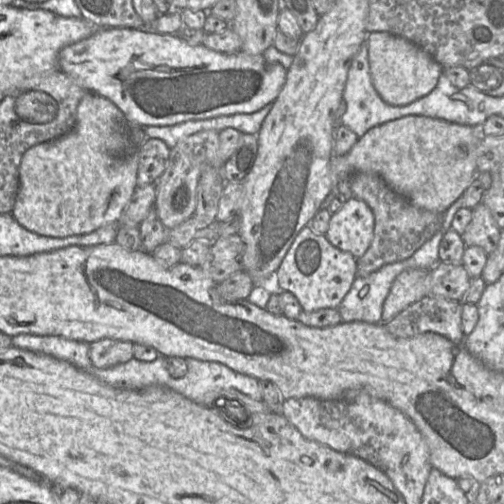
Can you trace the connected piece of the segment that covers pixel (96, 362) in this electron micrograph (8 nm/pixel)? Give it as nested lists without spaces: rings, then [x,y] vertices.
[[[103,338],[89,344],[89,358],[94,367],[107,369],[133,357],[133,343]]]

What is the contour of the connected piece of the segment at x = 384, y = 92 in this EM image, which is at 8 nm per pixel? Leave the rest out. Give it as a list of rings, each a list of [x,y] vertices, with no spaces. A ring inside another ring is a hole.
[[[388,32],[368,33],[366,43],[373,86],[387,104],[408,105],[436,87],[443,68],[421,47]]]

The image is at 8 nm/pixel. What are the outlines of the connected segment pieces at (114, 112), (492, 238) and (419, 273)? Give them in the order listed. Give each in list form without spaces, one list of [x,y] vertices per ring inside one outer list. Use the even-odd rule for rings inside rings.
[[[87,91],[77,107],[77,122],[72,130],[57,139],[32,146],[24,153],[20,163],[19,190],[11,214],[26,230],[42,236],[56,238],[84,235],[93,232],[104,225],[117,224],[122,212],[137,187],[138,162],[139,150],[128,138],[128,123],[122,111],[107,98]]]
[[[480,203],[472,209],[471,221],[461,236],[466,247],[479,246],[489,255],[497,247],[500,234],[490,210]]]
[[[407,269],[396,277],[383,304],[381,323],[392,320],[411,304],[430,295],[430,271]]]

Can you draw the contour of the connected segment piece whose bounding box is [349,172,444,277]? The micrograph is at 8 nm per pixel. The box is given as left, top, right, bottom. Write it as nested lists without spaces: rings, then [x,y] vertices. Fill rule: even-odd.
[[[356,172],[349,177],[353,198],[364,201],[374,214],[374,238],[363,256],[357,259],[357,277],[366,277],[387,264],[410,258],[442,227],[444,213],[427,211],[414,206],[393,191],[377,174]]]

